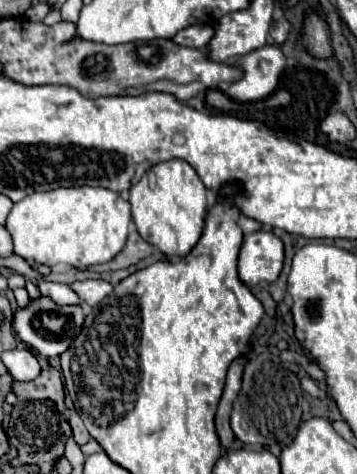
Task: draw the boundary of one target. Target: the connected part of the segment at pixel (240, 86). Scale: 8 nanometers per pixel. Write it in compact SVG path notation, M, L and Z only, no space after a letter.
M262 46L240 58L238 66L244 70L242 80L230 84L226 94L240 102L256 102L268 98L286 70L286 56L278 46Z

